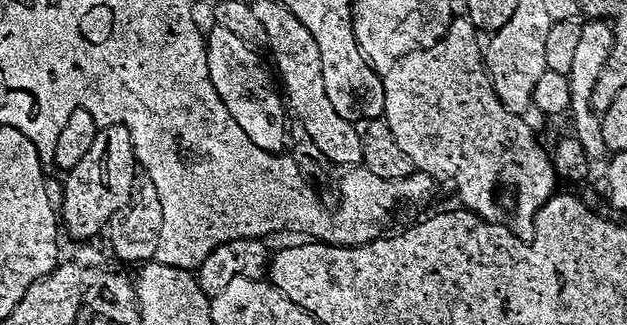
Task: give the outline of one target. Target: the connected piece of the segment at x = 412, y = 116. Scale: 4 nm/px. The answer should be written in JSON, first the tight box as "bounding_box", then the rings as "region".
{"bounding_box":[381,16,559,244],"region":[[[457,16],[449,24],[449,31],[426,50],[416,50],[381,80],[385,93],[385,122],[395,136],[395,144],[403,148],[403,156],[411,160],[414,171],[433,178],[434,183],[450,182],[462,207],[471,210],[485,222],[505,225],[518,243],[525,244],[535,233],[539,208],[554,197],[559,179],[550,151],[537,143],[531,127],[519,114],[512,114],[493,91],[489,73],[485,70],[483,42],[479,31],[468,17]]]}

